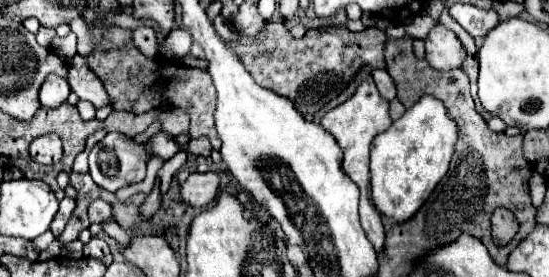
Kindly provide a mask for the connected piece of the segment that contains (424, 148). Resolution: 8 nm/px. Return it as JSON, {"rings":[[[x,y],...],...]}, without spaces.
{"rings":[[[421,95],[393,125],[371,143],[371,199],[375,207],[395,219],[407,221],[427,201],[437,183],[447,175],[457,143],[457,125],[433,95]]]}

